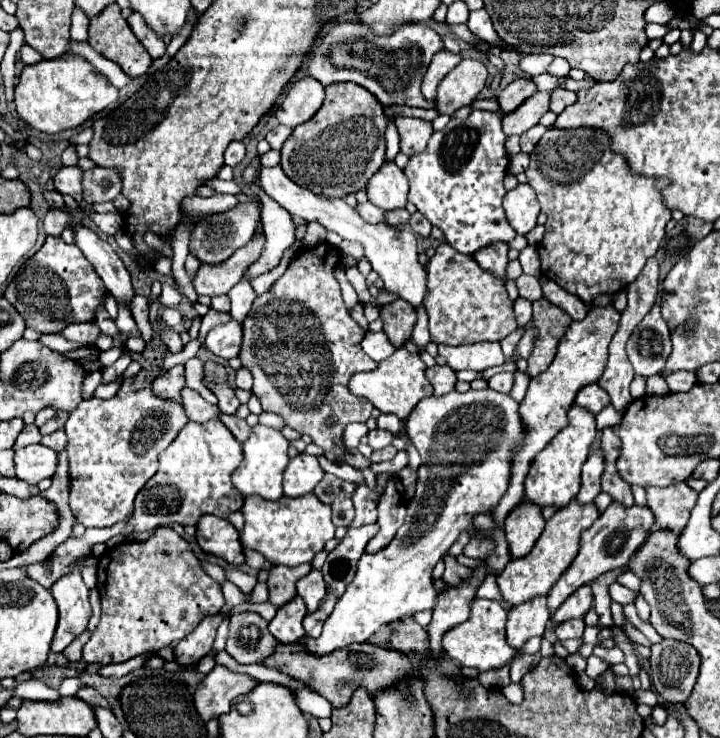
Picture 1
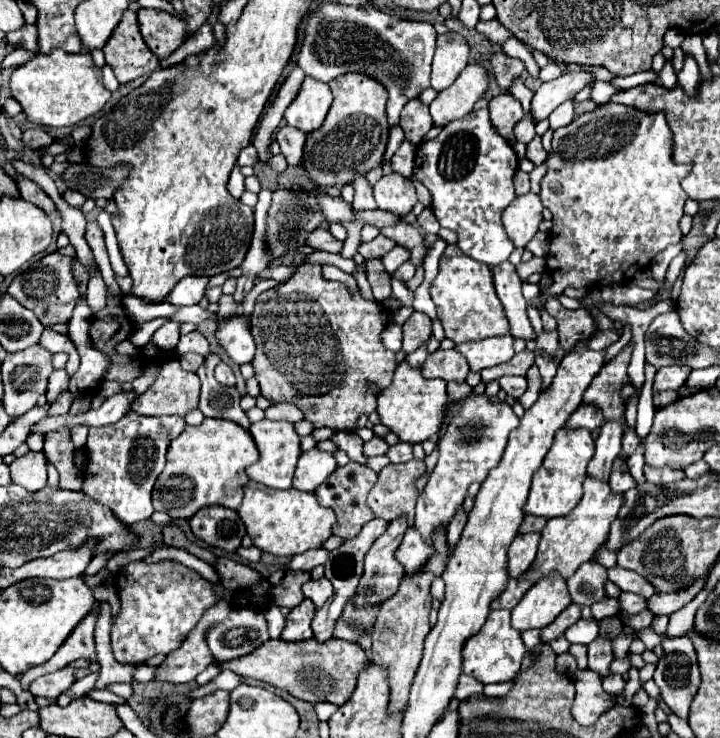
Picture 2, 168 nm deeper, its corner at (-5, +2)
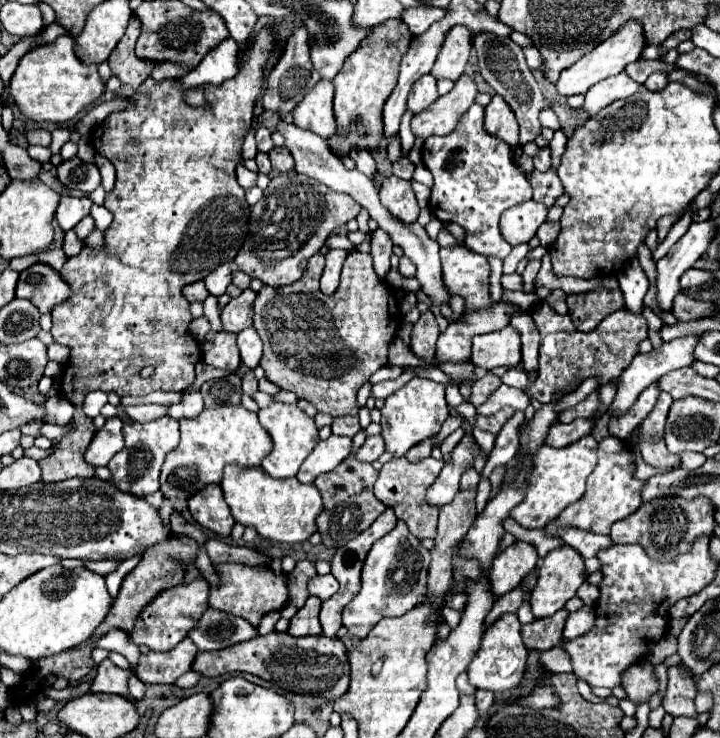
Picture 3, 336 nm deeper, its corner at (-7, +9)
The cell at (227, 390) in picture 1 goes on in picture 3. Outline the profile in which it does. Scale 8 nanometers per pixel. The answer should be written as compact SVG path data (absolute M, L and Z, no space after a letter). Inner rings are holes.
M220 331L214 335L214 347L206 351L204 361L212 367L234 371L240 365L240 351L236 345L236 333Z

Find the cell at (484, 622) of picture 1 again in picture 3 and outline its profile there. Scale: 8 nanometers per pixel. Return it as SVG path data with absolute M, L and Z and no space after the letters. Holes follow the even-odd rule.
M506 613L494 625L490 625L490 629L486 629L486 633L484 633L482 643L480 643L480 651L474 655L474 659L468 667L470 685L476 689L492 691L492 693L514 689L524 679L526 657L528 657L528 649L522 641L522 635L520 635L520 621L514 613Z

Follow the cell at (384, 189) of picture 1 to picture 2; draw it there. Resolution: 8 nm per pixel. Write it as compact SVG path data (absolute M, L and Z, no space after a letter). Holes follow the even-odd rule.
M398 172L386 174L374 184L374 198L380 210L388 210L398 216L408 214L418 202L414 182Z

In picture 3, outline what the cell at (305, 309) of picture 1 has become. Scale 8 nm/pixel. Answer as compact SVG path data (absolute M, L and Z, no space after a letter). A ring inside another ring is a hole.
M352 251L340 275L340 287L334 295L324 295L320 291L320 275L324 269L324 255L316 253L308 261L306 277L294 285L274 289L264 285L254 301L254 329L264 341L264 355L260 367L266 371L266 379L280 385L286 391L294 391L300 399L306 399L318 407L320 413L332 417L358 415L356 393L368 383L370 375L388 363L388 347L402 325L402 313L396 299L396 289L384 283L376 271L370 253Z

